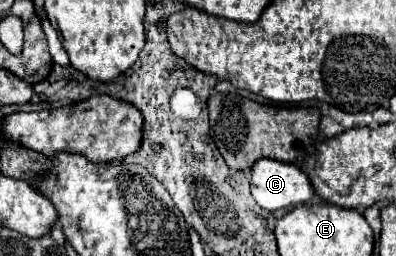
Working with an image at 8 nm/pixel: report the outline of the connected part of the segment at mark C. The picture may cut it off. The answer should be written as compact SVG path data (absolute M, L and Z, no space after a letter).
M262 158L252 166L250 178L256 202L268 212L306 204L314 196L310 178L294 164Z

